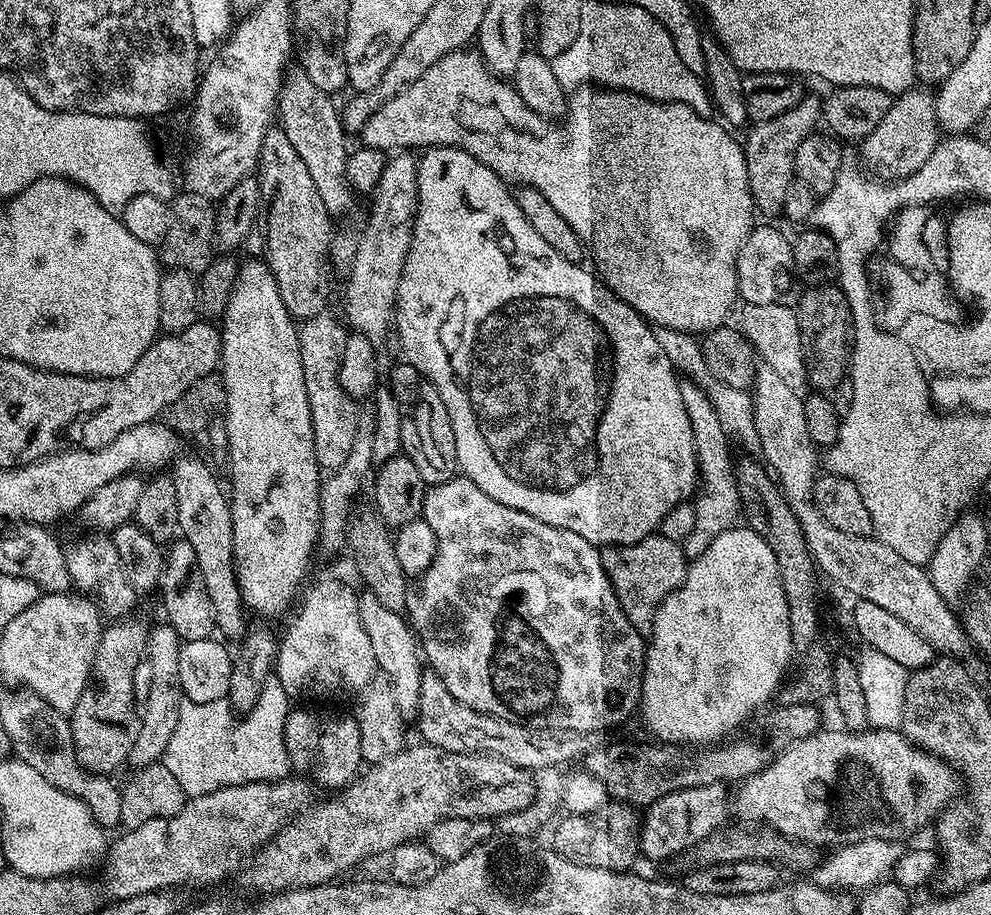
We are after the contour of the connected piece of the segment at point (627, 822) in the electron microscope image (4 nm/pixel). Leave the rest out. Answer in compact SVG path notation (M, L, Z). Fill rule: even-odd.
M608 802L596 812L568 814L564 818L552 836L552 844L566 859L611 872L629 871L633 867L631 864L638 860L641 817L633 805Z

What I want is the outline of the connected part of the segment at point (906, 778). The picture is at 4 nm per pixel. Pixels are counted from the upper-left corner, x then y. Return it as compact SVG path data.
M872 728L862 732L850 732L839 730L840 732L824 732L818 730L810 738L799 740L797 744L792 744L785 748L771 764L768 764L762 771L756 772L753 776L748 777L739 785L740 793L734 796L734 812L741 816L744 822L759 822L767 826L773 832L779 832L781 836L789 837L797 842L803 842L813 846L820 844L832 844L831 846L843 846L846 844L857 844L870 838L879 840L899 841L899 836L904 836L907 832L912 832L915 828L924 828L933 823L936 817L957 799L958 793L962 788L962 780L955 768L947 764L942 758L931 756L929 752L923 752L915 744L904 736L903 732L894 728Z

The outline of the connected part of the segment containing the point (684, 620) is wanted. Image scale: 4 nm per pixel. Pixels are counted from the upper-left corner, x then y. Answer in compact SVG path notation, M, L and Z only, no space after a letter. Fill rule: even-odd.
M733 526L718 534L705 546L702 554L688 565L688 575L678 587L668 595L658 606L652 619L652 630L646 640L644 653L644 679L640 682L640 702L638 717L649 732L649 737L659 743L669 746L715 746L731 737L737 730L743 729L769 703L771 696L777 695L784 671L788 668L788 659L794 656L794 649L790 642L790 618L786 610L786 594L782 594L782 578L778 574L778 562L774 562L774 554L766 542L758 534L754 534L747 526Z

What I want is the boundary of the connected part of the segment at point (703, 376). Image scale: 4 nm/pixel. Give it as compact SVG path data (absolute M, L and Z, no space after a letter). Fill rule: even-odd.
M657 327L655 334L657 342L662 346L662 350L666 354L666 358L670 358L670 362L677 373L695 380L710 398L710 402L714 406L714 414L716 415L716 424L719 431L724 432L733 441L741 440L744 444L755 445L758 437L754 426L751 395L745 389L735 388L726 382L716 379L708 371L708 363L704 357L701 341L693 333L679 332L673 328Z

